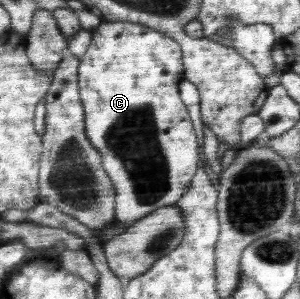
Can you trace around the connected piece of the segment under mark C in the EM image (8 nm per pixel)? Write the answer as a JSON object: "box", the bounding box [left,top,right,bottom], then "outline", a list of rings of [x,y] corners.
{"box":[79,21,199,226],"outline":[[[101,21],[101,24],[92,30],[93,33],[91,42],[80,59],[79,66],[79,87],[80,99],[84,104],[85,114],[89,114],[89,118],[85,118],[85,122],[89,122],[89,138],[93,138],[93,146],[100,151],[103,156],[104,169],[108,172],[111,179],[112,186],[116,190],[116,213],[115,222],[122,226],[135,225],[141,218],[148,217],[150,213],[162,207],[176,204],[189,187],[193,180],[193,175],[196,173],[199,162],[199,148],[197,146],[197,137],[195,129],[193,128],[191,119],[189,118],[188,110],[183,104],[179,92],[179,82],[184,78],[182,50],[181,46],[173,40],[142,24],[135,24],[133,22],[108,22]]]}

